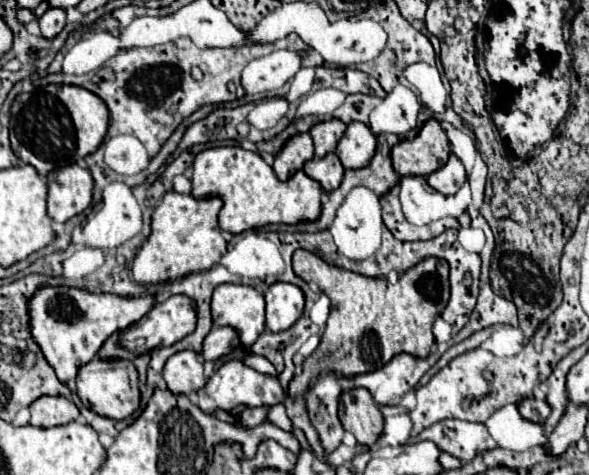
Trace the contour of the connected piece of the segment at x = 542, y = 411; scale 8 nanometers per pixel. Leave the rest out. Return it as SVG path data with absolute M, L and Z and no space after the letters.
M521 399L519 401L519 413L523 413L523 417L527 417L529 421L543 421L549 417L551 407L545 401L537 401L537 399Z

